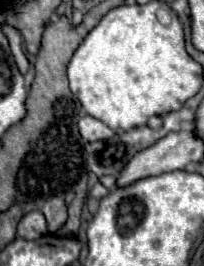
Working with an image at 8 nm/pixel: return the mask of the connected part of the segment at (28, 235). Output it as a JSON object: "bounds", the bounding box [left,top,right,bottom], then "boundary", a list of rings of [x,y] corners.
{"bounds":[17,210,47,240],"boundary":[[[39,210],[27,212],[17,226],[17,236],[23,240],[35,240],[45,234],[47,234],[47,224],[45,224],[45,216]]]}

